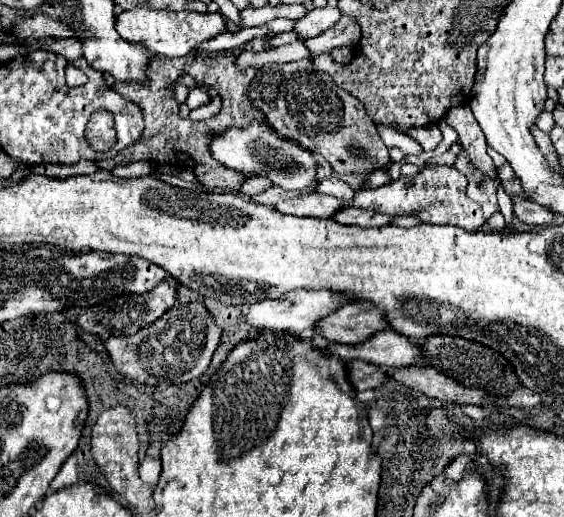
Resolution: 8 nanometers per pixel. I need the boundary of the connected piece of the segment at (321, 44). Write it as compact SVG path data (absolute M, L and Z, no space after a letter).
M341 16L341 20L333 28L329 28L321 36L305 40L305 44L313 56L319 56L319 54L331 52L333 48L339 48L339 46L357 46L359 40L361 40L361 26L359 26L357 18Z

